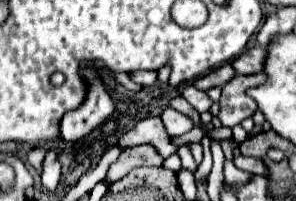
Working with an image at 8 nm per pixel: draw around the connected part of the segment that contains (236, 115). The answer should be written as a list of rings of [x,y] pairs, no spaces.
[[[264,73],[256,75],[236,75],[232,81],[228,81],[222,87],[220,97],[220,123],[224,127],[234,127],[236,123],[242,123],[244,119],[252,117],[256,113],[256,101],[246,95],[250,87],[258,87],[266,81]]]

